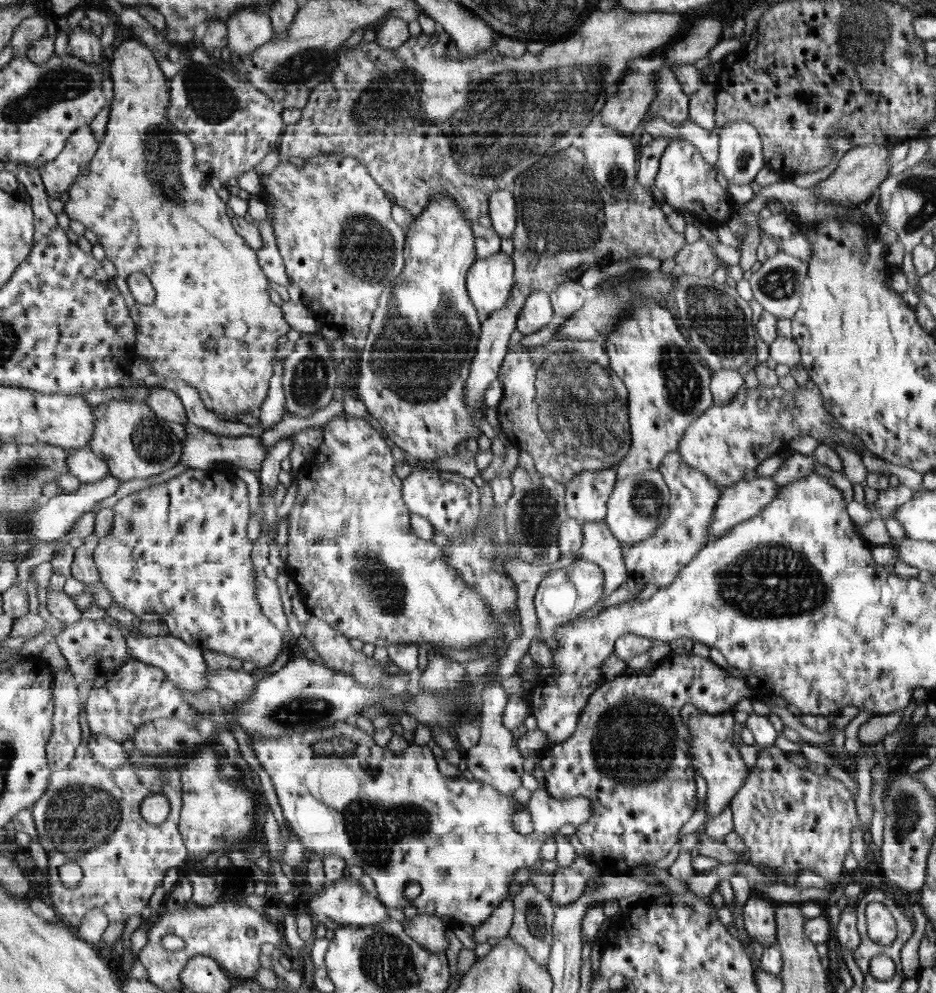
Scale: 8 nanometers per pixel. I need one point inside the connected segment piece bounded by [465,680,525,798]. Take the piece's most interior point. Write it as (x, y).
(496, 761)

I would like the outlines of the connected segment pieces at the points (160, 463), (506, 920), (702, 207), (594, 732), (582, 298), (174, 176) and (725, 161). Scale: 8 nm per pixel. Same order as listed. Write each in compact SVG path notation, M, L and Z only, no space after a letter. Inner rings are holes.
M109 400L93 408L93 416L97 420L97 430L89 446L111 466L111 474L117 478L151 478L175 468L183 458L183 450L173 450L177 446L173 444L169 422L159 418L149 404Z
M511 900L503 902L503 904L495 910L495 914L493 914L485 924L481 924L481 926L475 930L475 942L477 942L477 944L483 944L483 942L487 942L489 938L497 938L497 940L507 938L507 936L511 934L511 930L513 930L513 924L515 924L515 918L517 918L515 914L517 914L515 902L511 902Z
M671 142L667 144L663 156L659 158L659 170L655 176L655 188L663 194L663 204L669 204L673 212L691 214L699 226L707 226L711 230L717 230L719 226L727 226L727 218L731 214L731 204L727 194L723 194L723 188L715 180L715 166L705 164L699 156L697 148L687 142Z
M691 652L689 654L669 654L667 658L663 658L659 664L655 664L657 668L653 668L653 672L649 674L619 674L615 680L607 682L603 688L599 688L593 698L589 700L587 708L583 710L581 718L579 718L579 728L577 732L573 734L573 738L569 738L567 742L563 744L557 744L555 748L551 750L545 750L545 756L543 760L539 762L539 766L545 770L545 778L547 778L547 792L557 798L557 800L577 800L577 798L587 798L591 802L589 810L591 810L591 818L587 824L579 826L577 828L577 838L581 840L581 844L585 846L587 850L587 860L591 860L593 864L597 864L603 872L603 876L619 876L623 874L623 870L631 868L633 866L641 866L641 864L655 864L657 860L661 860L663 856L669 854L671 846L677 842L677 834L681 830L681 826L687 822L687 818L697 812L697 804L695 804L695 772L693 772L693 766L689 762L689 742L691 742L691 736L689 736L689 730L685 728L685 724L681 722L681 708L685 704L695 704L699 710L703 712L709 712L709 714L721 714L725 710L733 712L733 708L737 708L737 702L747 698L761 698L759 692L755 692L755 688L749 688L749 684L745 684L745 680L737 678L737 676L731 676L725 668L721 668L721 664L713 664L713 660L705 658L705 656L693 656Z
M567 282L557 286L551 292L551 298L553 298L555 316L561 316L561 318L573 318L587 304L587 292L577 282Z
M131 40L131 42L123 42L121 48L115 52L113 56L113 62L111 62L111 76L113 76L113 114L111 114L111 120L109 120L109 126L107 126L107 138L103 140L101 144L101 152L97 152L97 156L91 160L91 174L81 174L73 188L69 190L69 196L71 200L67 202L65 206L65 212L71 220L77 220L81 222L85 228L93 230L99 238L99 244L103 246L105 250L105 258L111 260L115 264L115 268L119 270L117 278L115 278L115 284L117 288L121 290L121 294L125 294L125 302L129 306L129 312L137 324L137 334L139 334L139 342L137 342L137 354L149 358L153 364L155 364L155 374L159 376L167 376L169 380L173 378L181 378L185 382L189 382L193 388L197 388L197 392L201 394L205 406L209 410L213 410L215 414L221 414L225 416L227 420L231 422L237 422L237 416L241 412L255 412L257 408L263 408L265 406L265 400L269 398L271 394L271 380L275 376L275 364L273 364L273 358L277 354L277 346L279 346L279 338L287 336L289 330L293 330L293 326L289 324L289 320L285 320L285 310L279 308L277 304L271 302L269 298L269 278L265 276L265 270L261 270L261 260L259 260L259 254L257 250L253 250L245 238L235 232L233 224L231 224L231 218L227 216L227 204L219 198L217 190L209 184L209 178L203 170L199 170L197 166L197 146L193 144L193 140L175 130L175 126L171 124L169 116L167 116L167 110L171 106L171 88L169 88L169 80L165 80L161 68L159 68L159 62L157 62L157 56L155 52L145 46L141 40ZM137 274L147 274L157 290L157 304L153 306L141 306L135 302L131 290L129 290L129 284L127 284L127 278L129 276L137 276Z
M741 120L715 128L719 138L717 164L729 184L751 184L763 166L761 142L757 130Z

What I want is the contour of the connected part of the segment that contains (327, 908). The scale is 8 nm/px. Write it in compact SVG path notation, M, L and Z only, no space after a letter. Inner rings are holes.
M345 876L337 882L327 882L325 888L315 894L309 902L309 910L311 914L325 914L329 920L333 920L335 924L341 926L371 926L371 924L381 924L385 920L389 920L387 914L387 906L381 904L379 898L373 898L361 884L357 878L353 876Z

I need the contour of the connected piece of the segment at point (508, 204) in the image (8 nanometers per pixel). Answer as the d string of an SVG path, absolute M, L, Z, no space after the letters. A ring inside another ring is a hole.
M501 190L493 192L491 196L491 222L493 228L503 236L503 238L513 238L517 226L519 226L519 210L517 210L517 200L515 192L511 190Z

